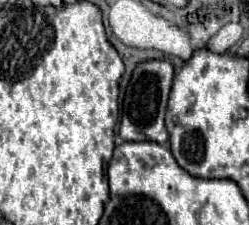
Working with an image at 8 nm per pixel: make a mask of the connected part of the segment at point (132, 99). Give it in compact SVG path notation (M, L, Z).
M146 60L134 68L126 94L124 94L124 102L122 102L120 136L124 140L152 140L158 144L168 142L164 112L166 112L170 86L172 86L172 76L174 76L174 68L168 60Z

